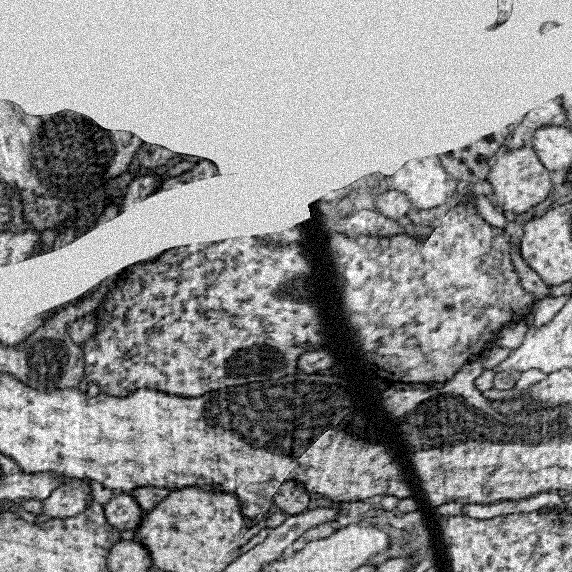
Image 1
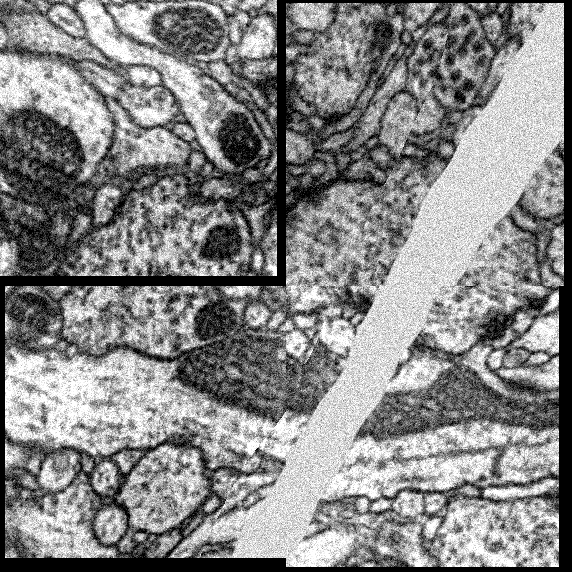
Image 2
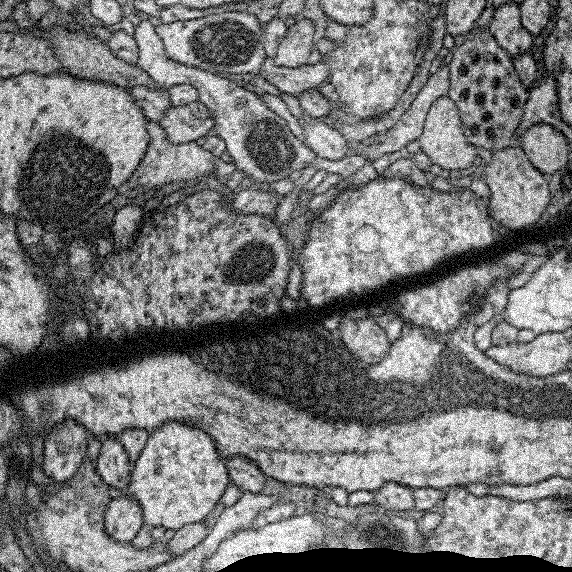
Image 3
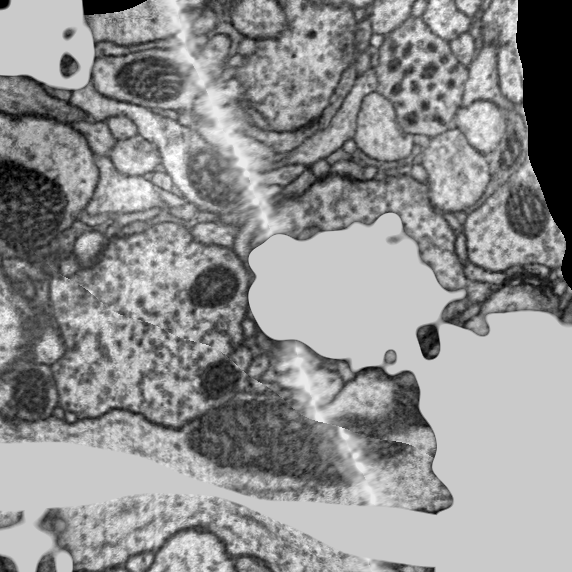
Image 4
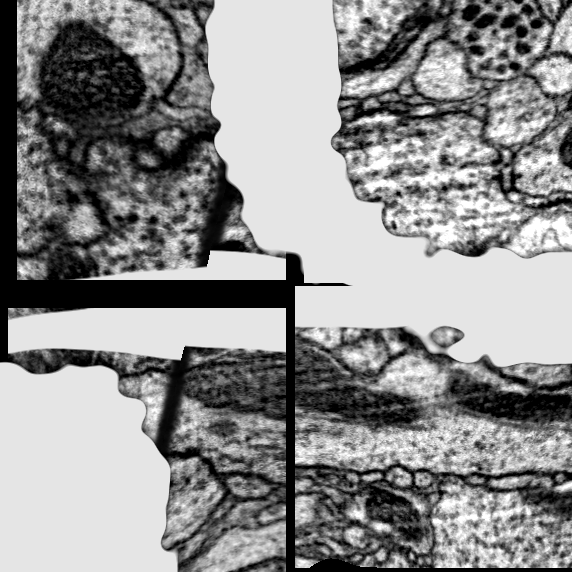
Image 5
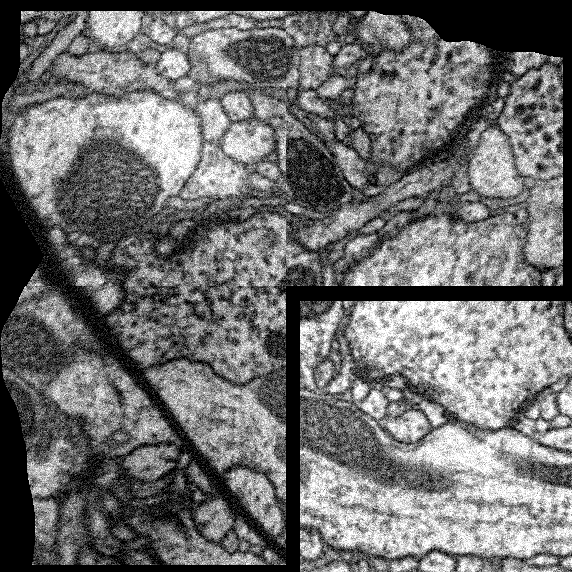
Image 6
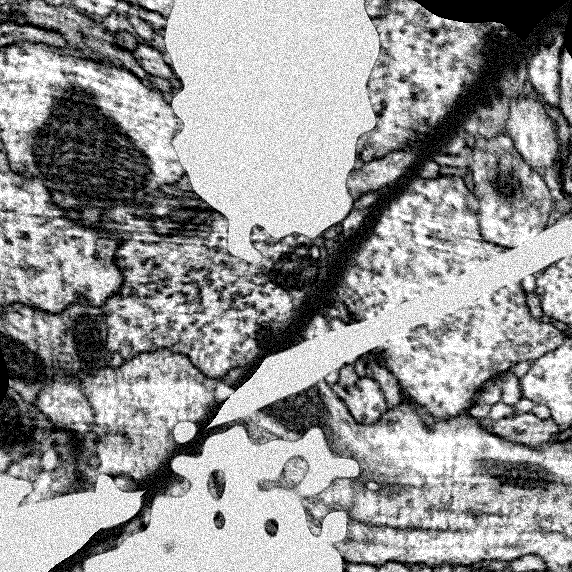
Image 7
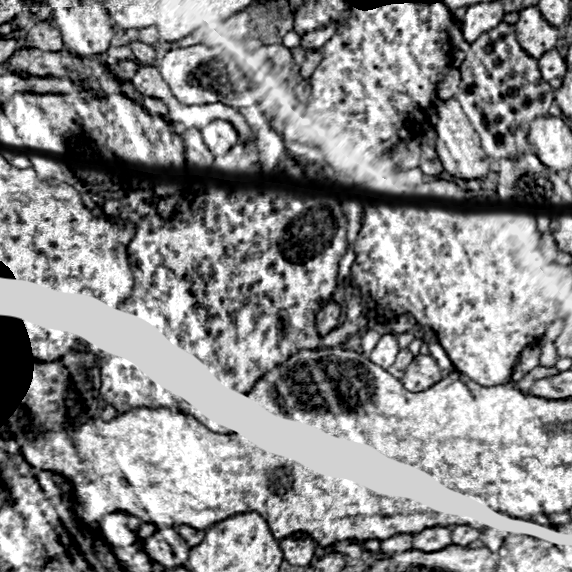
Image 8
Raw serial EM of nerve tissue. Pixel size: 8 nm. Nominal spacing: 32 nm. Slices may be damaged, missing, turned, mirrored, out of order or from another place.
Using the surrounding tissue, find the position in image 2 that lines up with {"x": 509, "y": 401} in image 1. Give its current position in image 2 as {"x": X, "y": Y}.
{"x": 516, "y": 381}

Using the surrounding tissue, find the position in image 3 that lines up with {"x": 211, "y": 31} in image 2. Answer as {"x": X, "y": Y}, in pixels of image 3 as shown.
{"x": 244, "y": 41}

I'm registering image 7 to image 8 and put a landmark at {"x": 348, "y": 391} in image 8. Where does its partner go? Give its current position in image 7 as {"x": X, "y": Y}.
{"x": 293, "y": 399}

